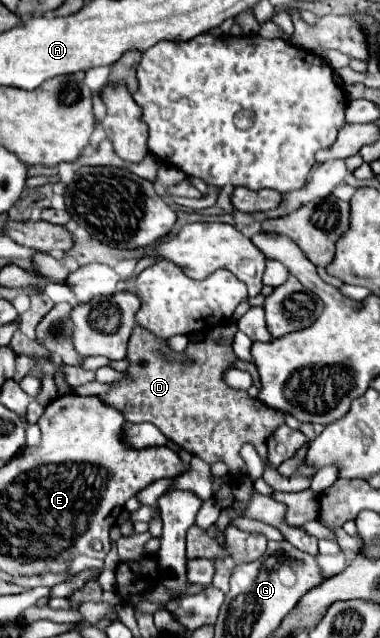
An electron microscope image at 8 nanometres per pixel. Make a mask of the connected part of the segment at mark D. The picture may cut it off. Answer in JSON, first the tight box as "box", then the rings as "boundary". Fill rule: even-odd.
{"box":[100,320,310,492],"boundary":[[[230,320],[214,328],[204,342],[190,344],[184,354],[192,360],[192,364],[188,368],[180,368],[176,352],[172,352],[164,340],[136,326],[128,344],[128,360],[132,364],[126,372],[130,378],[114,382],[112,390],[108,394],[100,394],[100,398],[102,402],[116,406],[130,422],[156,424],[158,428],[162,428],[162,434],[166,438],[176,442],[186,452],[200,456],[208,464],[224,462],[232,478],[240,478],[246,474],[246,462],[242,460],[240,450],[244,444],[252,444],[264,462],[262,478],[274,490],[298,492],[310,488],[308,478],[296,474],[284,478],[268,462],[267,439],[270,432],[284,424],[284,412],[268,408],[260,400],[252,400],[244,390],[228,388],[222,380],[222,372],[236,358],[232,352],[232,338],[236,330],[236,322]],[[158,352],[164,352],[168,358],[160,358]]]}

